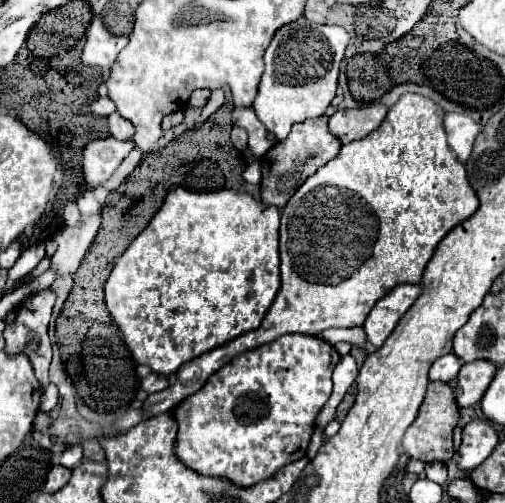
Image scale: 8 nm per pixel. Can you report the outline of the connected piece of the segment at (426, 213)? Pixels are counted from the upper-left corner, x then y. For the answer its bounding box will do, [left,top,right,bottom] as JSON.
[143,93,479,417]

